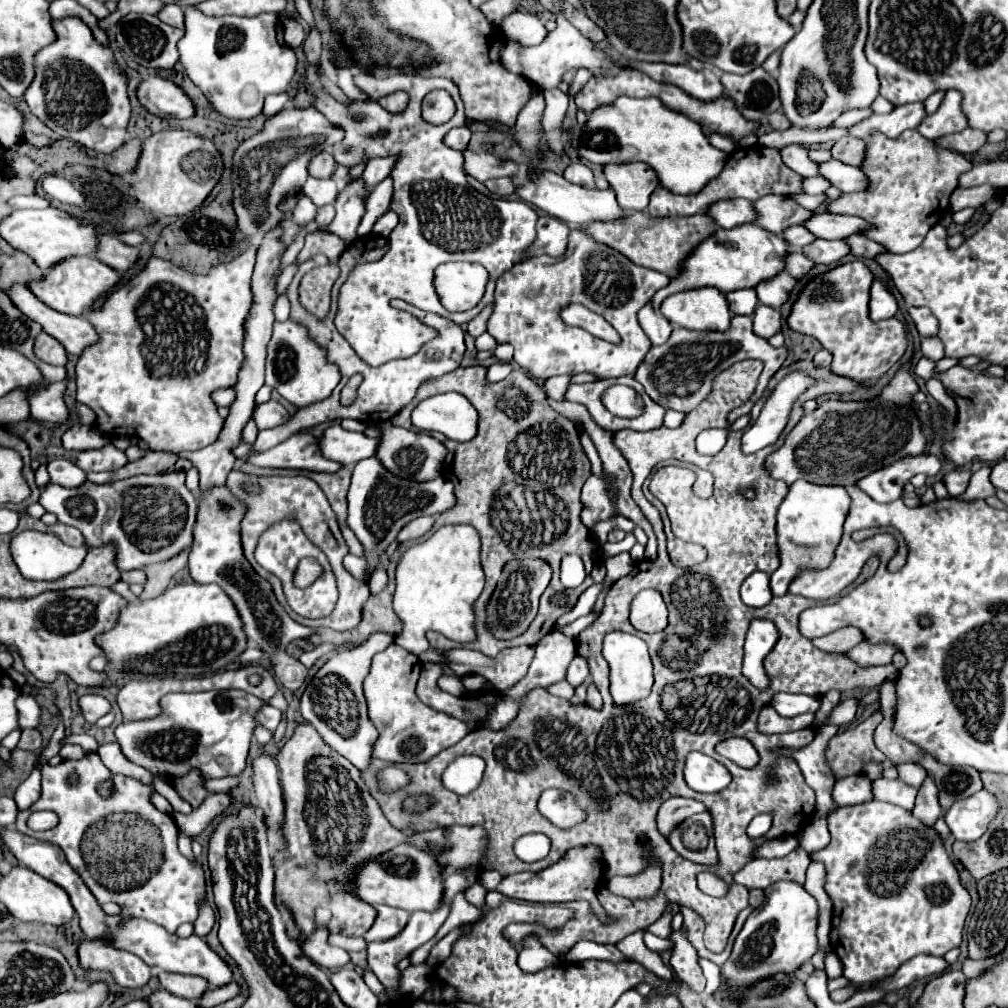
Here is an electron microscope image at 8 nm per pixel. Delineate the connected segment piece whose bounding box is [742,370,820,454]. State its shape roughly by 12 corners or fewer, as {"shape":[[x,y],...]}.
{"shape":[[804,370],[786,374],[758,420],[742,436],[742,452],[774,444],[792,404],[820,382]]}

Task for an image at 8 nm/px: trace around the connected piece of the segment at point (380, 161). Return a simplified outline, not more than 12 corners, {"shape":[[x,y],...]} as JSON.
{"shape":[[374,158],[364,168],[364,186],[390,176],[394,158]]}

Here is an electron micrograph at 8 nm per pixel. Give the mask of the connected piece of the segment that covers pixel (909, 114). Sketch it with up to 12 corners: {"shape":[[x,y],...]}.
{"shape":[[922,102],[896,106],[890,114],[870,116],[850,134],[868,138],[880,130],[888,138],[916,128],[926,118]]}

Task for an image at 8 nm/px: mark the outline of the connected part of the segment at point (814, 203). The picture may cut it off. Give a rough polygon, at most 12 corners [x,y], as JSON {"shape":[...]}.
{"shape":[[796,194],[792,198],[806,210],[816,210],[824,206],[826,196]]}

